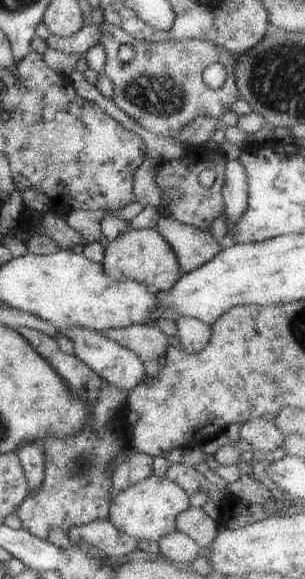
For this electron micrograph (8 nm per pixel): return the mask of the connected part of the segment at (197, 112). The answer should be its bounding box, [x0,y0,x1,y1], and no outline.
[97,21,240,137]

